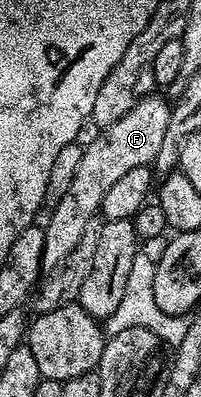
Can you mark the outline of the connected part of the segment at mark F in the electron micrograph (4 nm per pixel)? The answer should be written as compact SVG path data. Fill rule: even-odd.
M150 95L135 103L135 107L131 107L131 111L123 115L123 119L98 132L88 142L90 145L84 146L83 159L79 159L79 167L75 171L75 179L71 179L71 187L67 187L67 195L63 195L63 199L52 206L51 223L45 229L43 239L42 270L57 269L65 262L67 255L71 255L83 231L94 224L93 216L96 218L100 214L103 195L107 195L107 190L121 176L127 175L127 171L134 167L154 164L172 113L170 102L164 96L157 96Z

